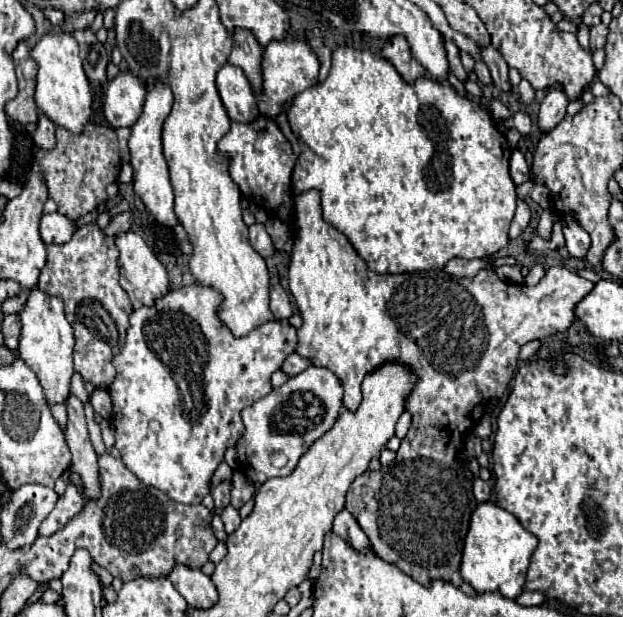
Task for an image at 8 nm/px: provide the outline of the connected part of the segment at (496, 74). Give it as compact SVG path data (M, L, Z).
M482 47L482 59L492 73L494 85L502 91L512 91L512 85L508 81L508 65L502 59L502 55L494 47Z

